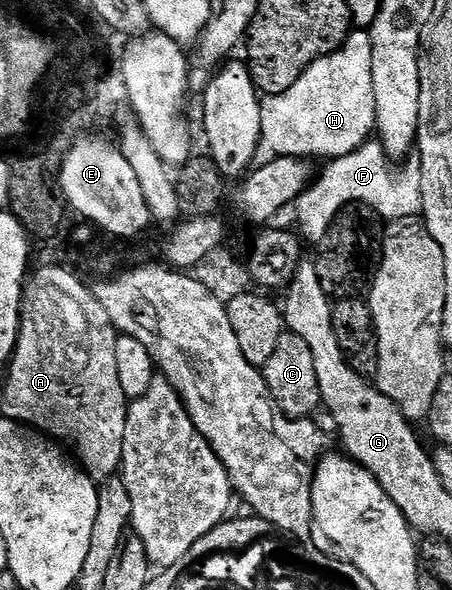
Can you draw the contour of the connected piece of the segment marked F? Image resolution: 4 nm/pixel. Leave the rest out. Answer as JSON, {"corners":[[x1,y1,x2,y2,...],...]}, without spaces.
{"corners":[[368,141,355,152,334,158,328,165,330,166,322,175,320,172,316,181,293,205,299,225,298,232,307,243,309,241,311,245,320,244,330,229,330,223,340,216,345,205,369,205,386,223,413,219,420,214,421,171,416,160,406,160,405,169,399,170,396,177,389,166,392,165,390,158,387,157,381,143]]}

